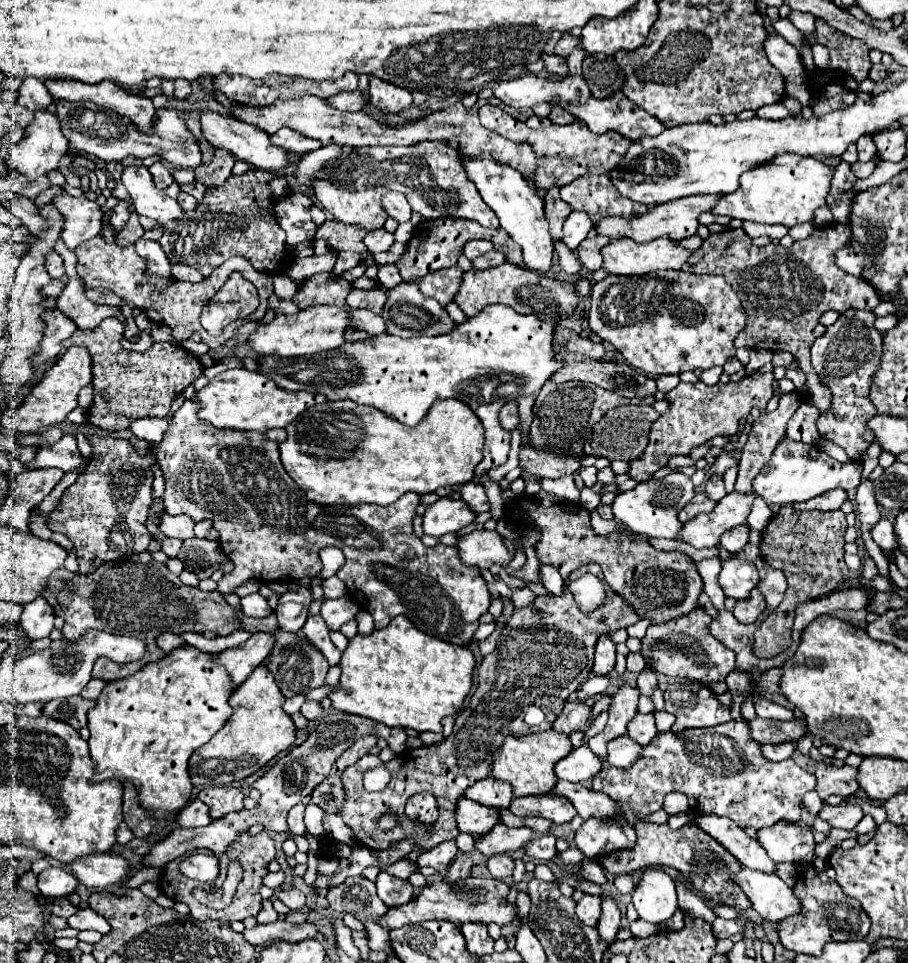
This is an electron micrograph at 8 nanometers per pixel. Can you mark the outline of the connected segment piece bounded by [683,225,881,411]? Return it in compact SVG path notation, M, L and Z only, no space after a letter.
M825 225L815 229L805 241L795 241L789 249L775 243L755 247L743 229L731 229L711 233L703 241L703 247L693 251L689 261L683 265L683 271L687 273L709 271L725 277L725 281L741 297L741 303L749 315L745 329L735 339L735 347L789 351L799 369L807 375L805 385L819 411L825 411L831 405L831 391L819 381L819 375L813 371L809 359L809 349L815 341L813 329L819 323L819 317L827 309L835 309L839 313L847 309L871 311L881 301L873 285L869 285L865 279L847 275L833 263L835 251L849 245L849 239L849 227Z

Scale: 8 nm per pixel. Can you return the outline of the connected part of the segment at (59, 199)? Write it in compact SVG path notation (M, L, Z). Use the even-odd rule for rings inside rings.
M61 193L53 199L53 205L65 219L61 239L71 251L79 243L89 241L101 233L103 213L95 201L89 201L87 197L73 197L69 193Z

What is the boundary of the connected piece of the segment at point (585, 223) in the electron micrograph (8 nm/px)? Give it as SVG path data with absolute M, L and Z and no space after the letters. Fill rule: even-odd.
M571 211L563 225L563 235L565 235L563 243L571 251L575 251L579 247L579 243L587 237L591 227L593 227L593 221L585 215L585 211Z

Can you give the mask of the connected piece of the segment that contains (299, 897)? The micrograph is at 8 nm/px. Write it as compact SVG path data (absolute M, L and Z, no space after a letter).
M283 889L275 895L275 899L285 903L291 911L297 911L297 909L305 907L305 893L301 893L299 889Z

